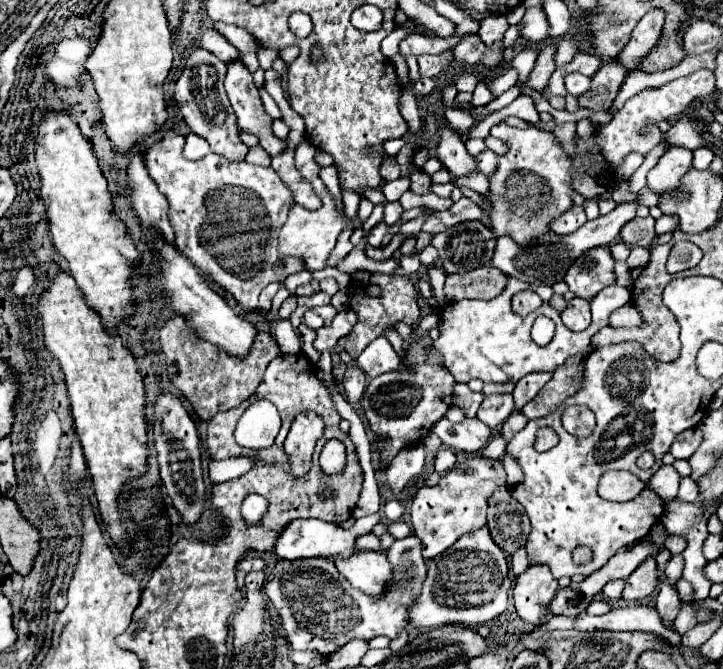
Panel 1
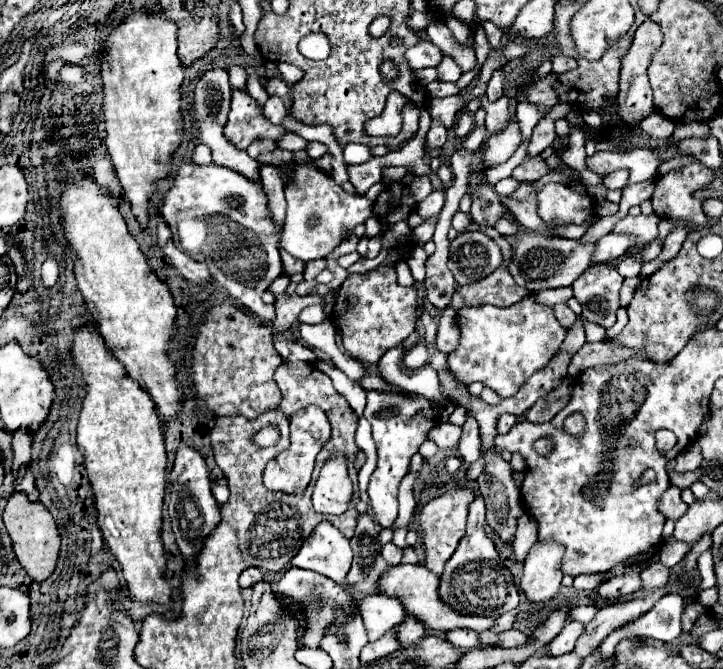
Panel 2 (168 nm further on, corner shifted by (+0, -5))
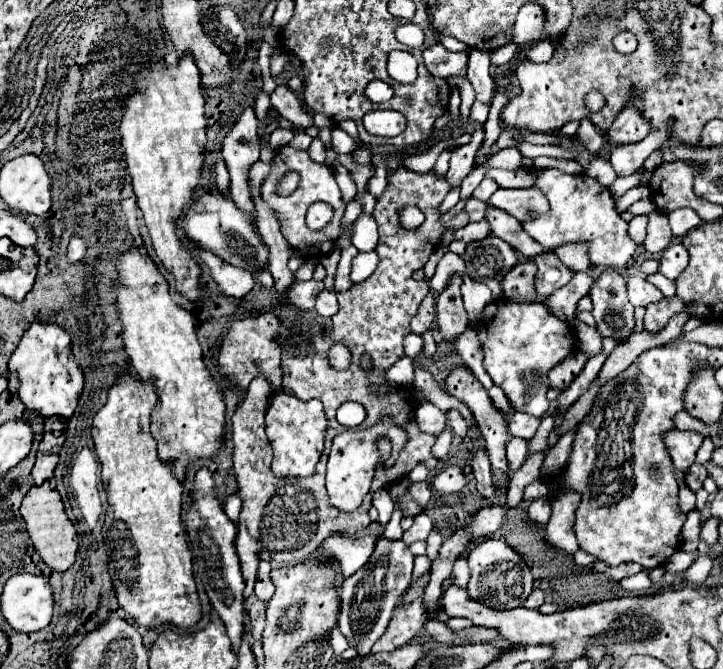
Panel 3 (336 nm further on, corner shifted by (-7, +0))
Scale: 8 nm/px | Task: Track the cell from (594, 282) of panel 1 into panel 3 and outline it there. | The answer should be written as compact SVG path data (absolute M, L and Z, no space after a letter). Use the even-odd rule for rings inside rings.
M605 269L591 287L593 317L603 337L623 343L635 327L633 305L627 299L627 283L615 269Z

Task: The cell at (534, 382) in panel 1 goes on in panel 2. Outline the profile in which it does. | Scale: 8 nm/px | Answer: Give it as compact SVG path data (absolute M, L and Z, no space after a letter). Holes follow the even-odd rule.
M586 342L570 360L568 364L568 376L578 376L580 372L584 372L586 368L592 368L592 366L598 366L598 364L612 364L612 362L622 362L630 356L636 356L632 350L626 350L626 348L620 348L620 346L612 346L612 344L606 344L604 342L596 342L596 344L590 344Z

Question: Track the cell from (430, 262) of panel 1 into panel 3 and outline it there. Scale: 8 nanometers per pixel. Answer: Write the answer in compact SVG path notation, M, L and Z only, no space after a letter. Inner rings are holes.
M461 275L453 277L447 289L437 297L437 327L443 341L455 343L455 339L469 327L467 311L461 301Z

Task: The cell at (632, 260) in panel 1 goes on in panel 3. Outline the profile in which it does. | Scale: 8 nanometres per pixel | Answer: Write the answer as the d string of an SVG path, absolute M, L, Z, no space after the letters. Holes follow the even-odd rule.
M651 211L649 213L649 225L647 225L647 239L643 243L643 247L649 253L661 253L669 247L673 235L671 235L671 227L669 227L669 219L665 213L661 211Z

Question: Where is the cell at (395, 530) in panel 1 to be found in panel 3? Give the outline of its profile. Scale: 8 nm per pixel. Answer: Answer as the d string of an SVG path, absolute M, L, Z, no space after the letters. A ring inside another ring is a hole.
M417 515L415 517L415 523L413 523L413 527L409 529L409 531L405 531L405 535L403 535L403 541L407 543L407 545L411 545L411 543L415 543L415 541L419 541L419 539L427 539L427 535L431 533L431 529L433 529L433 523L431 523L431 519L429 519L429 515Z

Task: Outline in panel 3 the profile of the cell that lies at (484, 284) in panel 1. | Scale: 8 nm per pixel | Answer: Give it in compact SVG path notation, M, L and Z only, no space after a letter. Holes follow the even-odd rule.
M525 261L515 265L507 277L503 279L503 289L505 289L505 299L509 303L531 303L535 301L535 273L537 267L533 261Z

